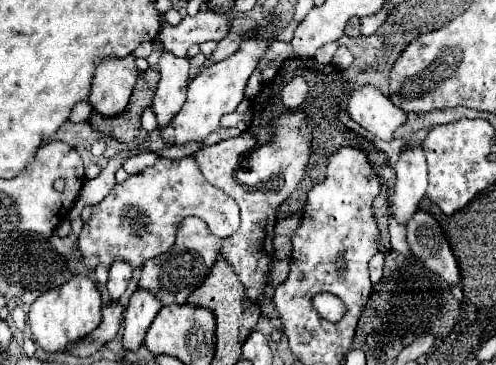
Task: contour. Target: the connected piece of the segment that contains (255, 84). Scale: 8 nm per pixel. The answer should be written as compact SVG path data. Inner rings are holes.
M255 70L253 76L249 78L249 84L247 84L247 90L245 90L245 98L251 98L259 92L261 88L261 70Z

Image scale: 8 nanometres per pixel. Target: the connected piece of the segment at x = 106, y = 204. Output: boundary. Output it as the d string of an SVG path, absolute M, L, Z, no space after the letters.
M159 156L153 166L131 174L123 184L115 184L109 196L93 206L91 220L79 236L81 262L89 270L95 270L99 264L109 268L113 262L127 262L137 270L173 246L177 228L187 216L203 218L219 238L237 232L241 222L235 200L205 180L191 156L175 162Z

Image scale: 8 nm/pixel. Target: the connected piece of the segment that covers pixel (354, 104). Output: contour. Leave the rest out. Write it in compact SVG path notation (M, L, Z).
M361 86L349 96L349 116L377 138L391 142L399 126L407 122L407 114L375 86Z

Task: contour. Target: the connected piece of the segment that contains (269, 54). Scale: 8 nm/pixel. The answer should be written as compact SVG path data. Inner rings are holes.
M277 40L277 42L273 42L273 44L267 48L267 52L259 58L259 68L261 68L265 62L269 62L269 58L275 58L275 56L281 56L283 60L287 60L287 58L291 58L291 56L295 56L295 54L293 54L291 44Z

